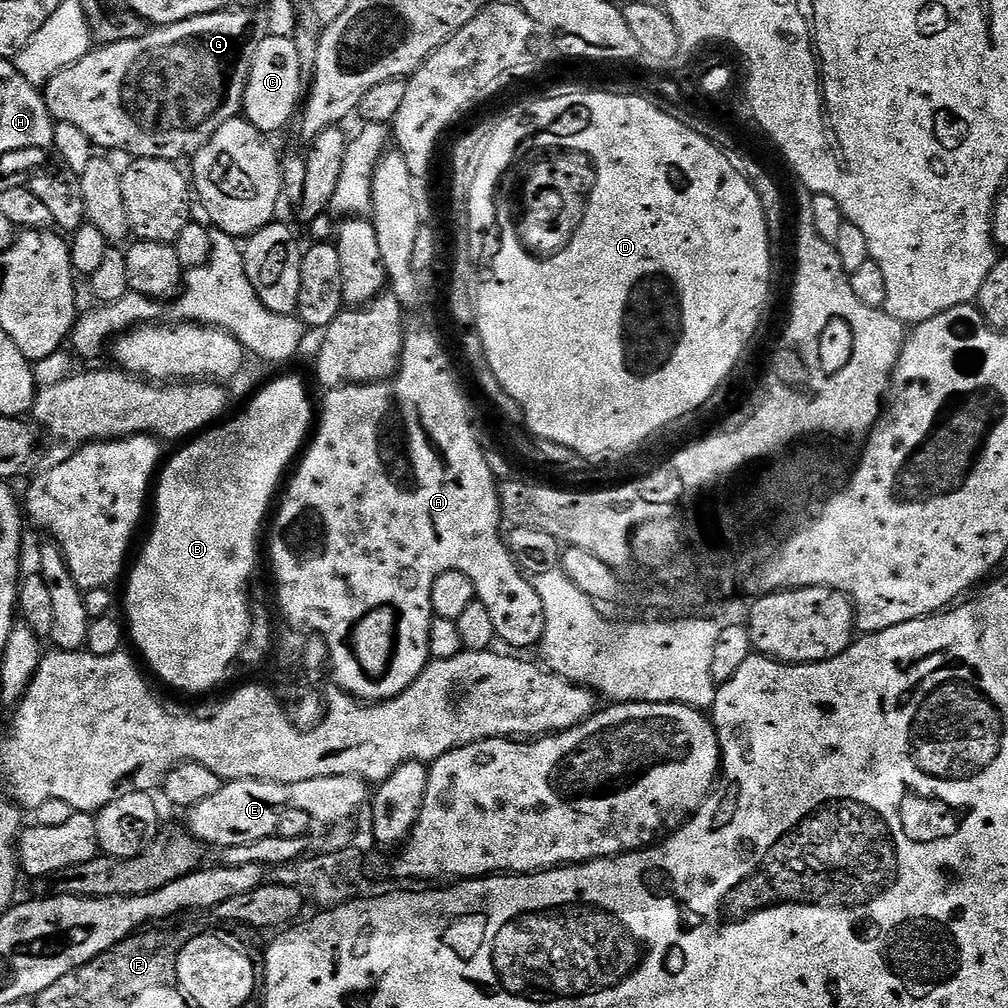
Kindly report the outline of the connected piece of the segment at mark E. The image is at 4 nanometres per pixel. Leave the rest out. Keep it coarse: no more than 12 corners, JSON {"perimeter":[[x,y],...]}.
{"perimeter":[[230,780],[187,809],[220,850],[277,835],[289,785]]}

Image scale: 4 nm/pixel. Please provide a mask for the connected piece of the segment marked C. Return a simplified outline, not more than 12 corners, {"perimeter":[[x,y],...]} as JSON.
{"perimeter":[[291,35],[252,53],[243,119],[282,131],[301,107],[302,66]]}

